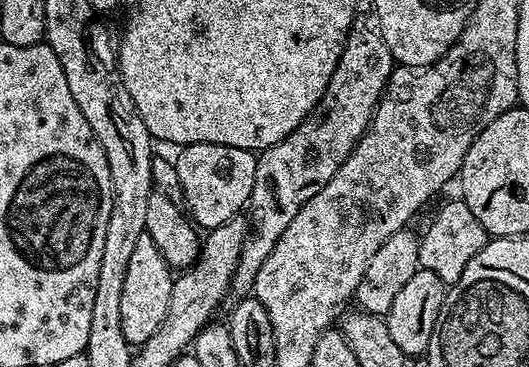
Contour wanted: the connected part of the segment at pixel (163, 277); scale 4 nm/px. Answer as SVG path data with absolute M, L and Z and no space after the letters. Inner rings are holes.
M142 235L132 253L132 261L128 261L128 277L124 277L124 293L120 296L120 329L124 329L124 337L130 344L140 345L160 329L168 313L168 297L174 280L171 267L160 257L160 249L156 249L156 241Z

